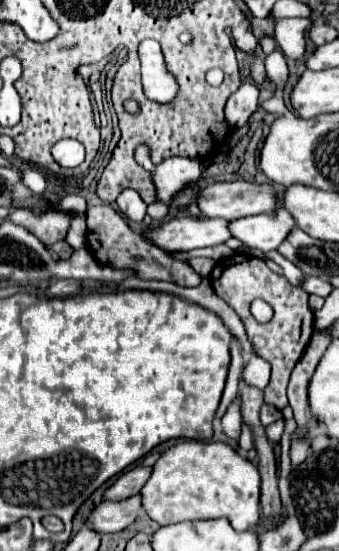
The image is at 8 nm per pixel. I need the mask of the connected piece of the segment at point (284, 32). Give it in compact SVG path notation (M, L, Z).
M274 19L274 37L288 59L302 59L306 53L306 35L310 19Z

